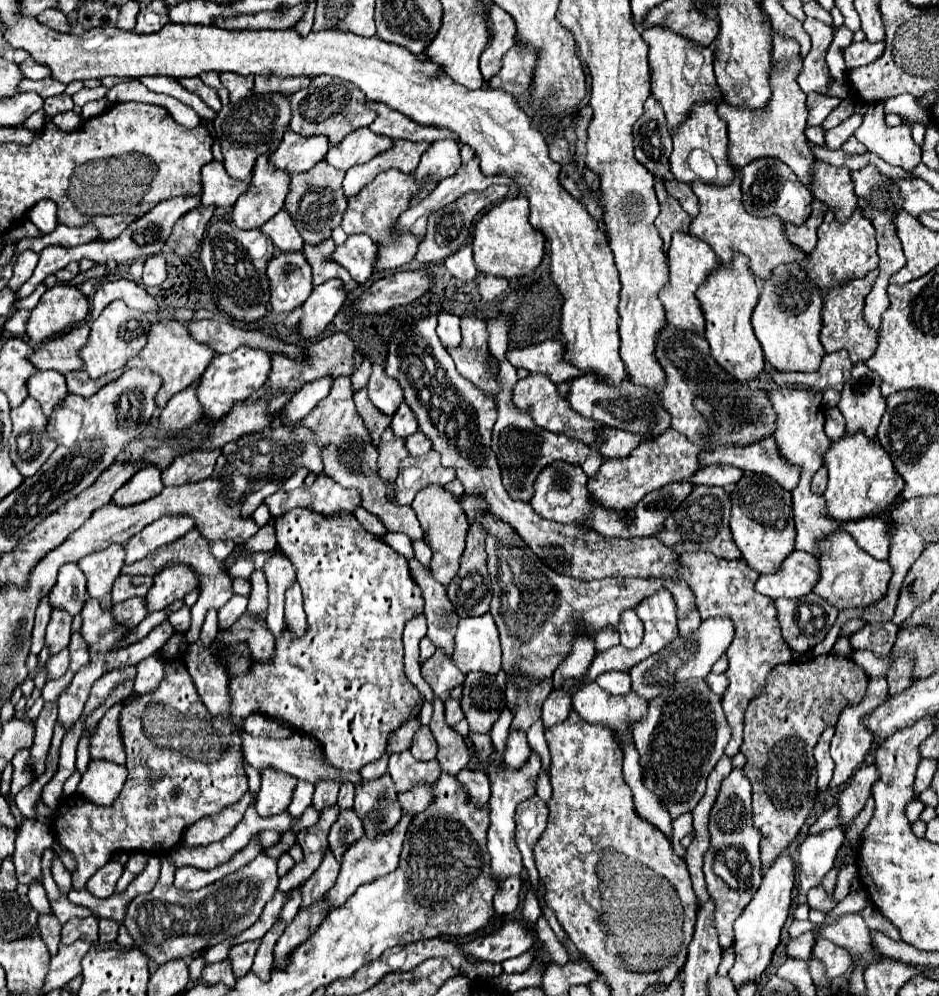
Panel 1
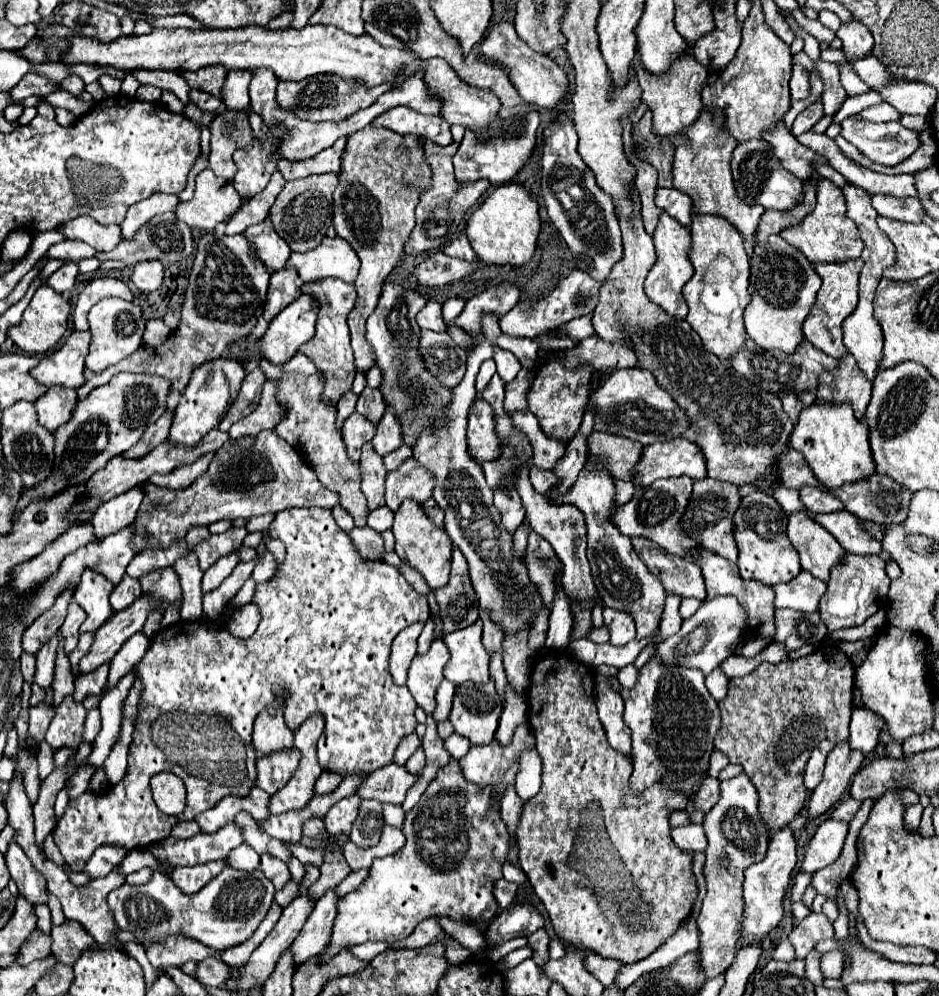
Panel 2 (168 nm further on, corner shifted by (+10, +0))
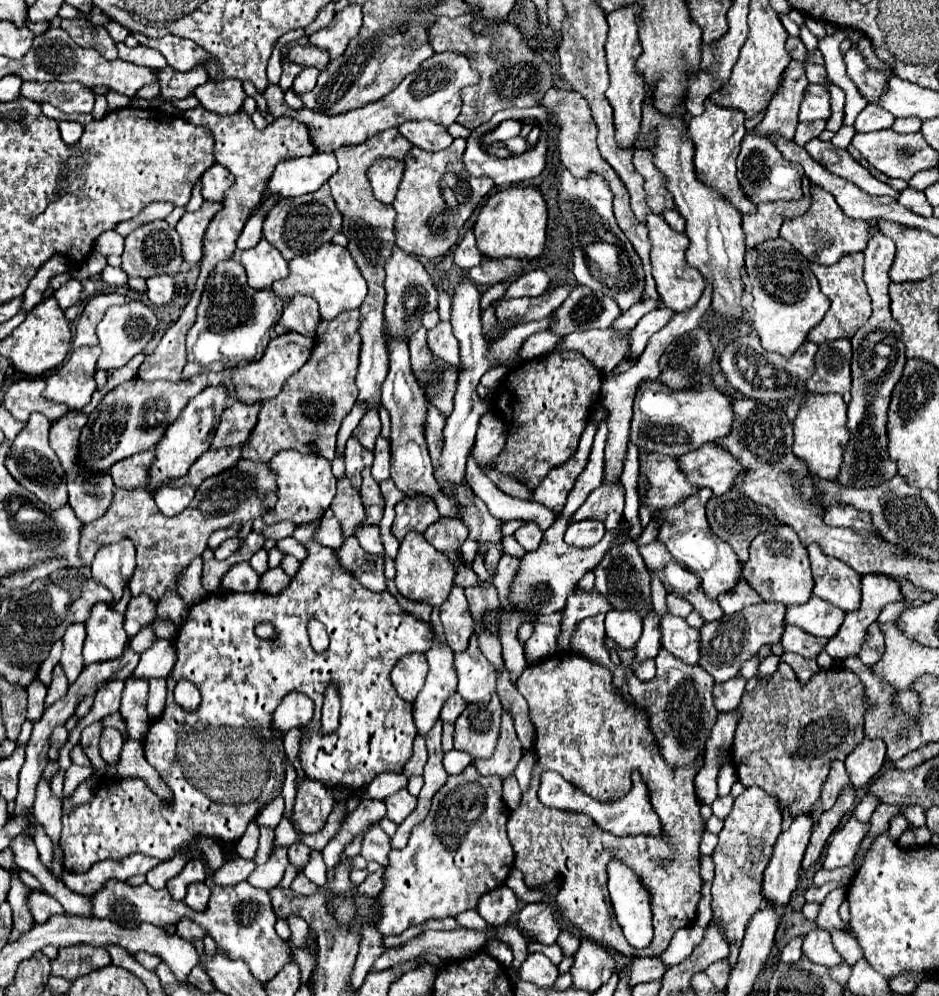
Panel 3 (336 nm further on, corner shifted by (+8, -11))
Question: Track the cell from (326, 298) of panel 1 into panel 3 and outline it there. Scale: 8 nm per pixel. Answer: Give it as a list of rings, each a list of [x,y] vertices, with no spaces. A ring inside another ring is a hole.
[[[286,332],[284,336],[272,338],[264,350],[264,356],[258,362],[248,362],[246,366],[236,368],[232,372],[232,382],[236,386],[238,398],[242,402],[262,402],[262,400],[274,398],[282,390],[288,376],[292,376],[306,364],[310,350],[312,350],[312,338],[302,336],[298,332]]]

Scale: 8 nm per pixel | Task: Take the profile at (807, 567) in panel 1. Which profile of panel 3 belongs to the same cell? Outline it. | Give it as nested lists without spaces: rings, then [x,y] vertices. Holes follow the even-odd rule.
[[[812,596],[804,604],[786,608],[786,622],[800,626],[812,636],[832,638],[840,628],[840,620],[844,620],[844,612],[818,596]]]

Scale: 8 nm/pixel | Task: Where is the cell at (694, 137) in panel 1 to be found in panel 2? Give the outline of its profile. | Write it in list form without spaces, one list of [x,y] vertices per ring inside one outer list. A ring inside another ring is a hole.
[[[690,51],[690,57],[682,57],[682,61],[674,61],[674,69],[670,69],[670,77],[650,77],[650,73],[646,73],[646,69],[642,69],[640,61],[632,63],[632,71],[640,81],[642,101],[648,103],[652,109],[652,119],[654,119],[652,131],[658,137],[680,135],[686,125],[692,125],[698,119],[700,107],[702,107],[700,91],[706,83],[708,69],[698,63],[698,59],[692,55],[692,51]]]

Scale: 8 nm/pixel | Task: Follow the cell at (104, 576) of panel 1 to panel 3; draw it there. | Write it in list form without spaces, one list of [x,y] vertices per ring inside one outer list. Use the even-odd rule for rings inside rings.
[[[98,602],[90,608],[90,616],[86,620],[84,664],[120,656],[128,642],[122,620],[124,616],[114,612],[106,602]]]

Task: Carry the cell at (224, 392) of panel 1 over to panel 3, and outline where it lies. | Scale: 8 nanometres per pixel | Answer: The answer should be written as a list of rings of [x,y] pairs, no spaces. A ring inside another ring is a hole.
[[[224,384],[208,386],[196,398],[192,398],[192,402],[188,402],[186,408],[182,410],[182,414],[178,416],[178,420],[168,426],[168,432],[164,432],[160,444],[156,444],[156,460],[152,464],[150,484],[148,484],[150,492],[160,488],[162,482],[166,482],[170,478],[184,476],[188,472],[190,464],[210,448],[220,414],[226,408],[226,398],[228,398],[228,388]]]

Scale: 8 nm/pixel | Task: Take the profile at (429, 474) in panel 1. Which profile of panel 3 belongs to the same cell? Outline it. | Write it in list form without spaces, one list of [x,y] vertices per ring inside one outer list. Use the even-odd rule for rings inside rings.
[[[406,496],[402,502],[394,506],[396,518],[392,524],[392,534],[402,540],[406,532],[418,530],[424,532],[428,524],[440,520],[440,514],[436,510],[436,504],[428,496]]]

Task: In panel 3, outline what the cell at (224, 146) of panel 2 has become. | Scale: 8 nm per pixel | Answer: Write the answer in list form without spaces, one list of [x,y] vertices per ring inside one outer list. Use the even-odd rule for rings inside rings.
[[[214,164],[202,174],[200,182],[202,182],[202,196],[206,200],[222,200],[226,190],[234,184],[234,176],[224,166]]]

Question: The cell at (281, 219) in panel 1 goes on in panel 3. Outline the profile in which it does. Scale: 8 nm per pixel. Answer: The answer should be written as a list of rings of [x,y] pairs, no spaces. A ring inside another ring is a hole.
[[[260,240],[254,248],[248,248],[242,252],[240,262],[246,268],[248,284],[256,290],[270,288],[274,280],[286,278],[290,274],[288,262],[282,258],[282,254],[268,242]]]

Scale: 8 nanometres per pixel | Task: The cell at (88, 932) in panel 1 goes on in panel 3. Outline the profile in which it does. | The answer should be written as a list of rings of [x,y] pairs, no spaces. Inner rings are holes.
[[[76,944],[58,950],[58,956],[50,960],[52,974],[62,976],[66,980],[76,980],[86,976],[92,970],[104,968],[110,964],[110,956],[104,948],[96,948],[90,944]]]

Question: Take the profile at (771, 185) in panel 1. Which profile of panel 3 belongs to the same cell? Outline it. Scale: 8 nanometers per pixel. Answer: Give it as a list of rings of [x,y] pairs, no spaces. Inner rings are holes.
[[[744,136],[742,150],[736,160],[738,166],[738,180],[742,186],[742,192],[752,204],[762,202],[776,202],[776,200],[798,200],[802,196],[802,176],[804,170],[798,164],[788,162],[780,150],[770,140],[760,140],[756,136]]]

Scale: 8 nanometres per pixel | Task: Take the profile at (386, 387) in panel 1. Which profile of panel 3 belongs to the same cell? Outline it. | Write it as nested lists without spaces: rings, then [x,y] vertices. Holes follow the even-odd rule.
[[[372,408],[372,410],[368,410],[368,412],[364,414],[364,418],[360,420],[358,428],[354,430],[354,436],[362,442],[364,448],[372,450],[372,448],[374,448],[374,442],[376,442],[376,438],[378,438],[378,434],[380,434],[380,418],[378,418],[378,410]]]

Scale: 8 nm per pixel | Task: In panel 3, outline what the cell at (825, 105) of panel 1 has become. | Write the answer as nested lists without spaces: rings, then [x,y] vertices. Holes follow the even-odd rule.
[[[814,120],[814,122],[800,122],[798,128],[796,128],[796,136],[794,136],[794,142],[798,146],[804,146],[806,142],[810,142],[812,138],[816,138],[822,130],[824,130],[826,122],[824,120]]]

